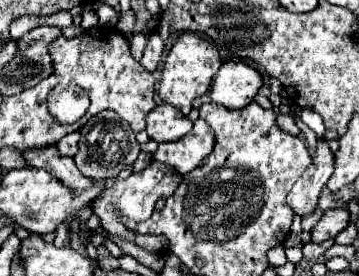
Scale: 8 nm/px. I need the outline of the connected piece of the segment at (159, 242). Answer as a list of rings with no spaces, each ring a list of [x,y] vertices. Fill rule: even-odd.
[[[151,161],[143,171],[139,173],[131,173],[125,181],[119,181],[119,183],[113,183],[109,189],[105,189],[93,203],[91,203],[91,209],[93,213],[101,219],[101,227],[111,233],[111,235],[119,235],[127,241],[135,241],[139,247],[151,251],[151,253],[157,253],[157,255],[163,255],[167,251],[167,239],[163,235],[137,235],[133,231],[129,231],[127,227],[123,227],[123,223],[117,219],[115,215],[115,209],[121,209],[125,217],[129,219],[135,219],[135,221],[145,221],[151,217],[153,209],[155,209],[155,203],[159,199],[167,199],[173,195],[173,191],[179,187],[181,183],[181,175],[177,175],[177,171],[169,165],[163,165],[163,163],[157,163],[157,161]]]

